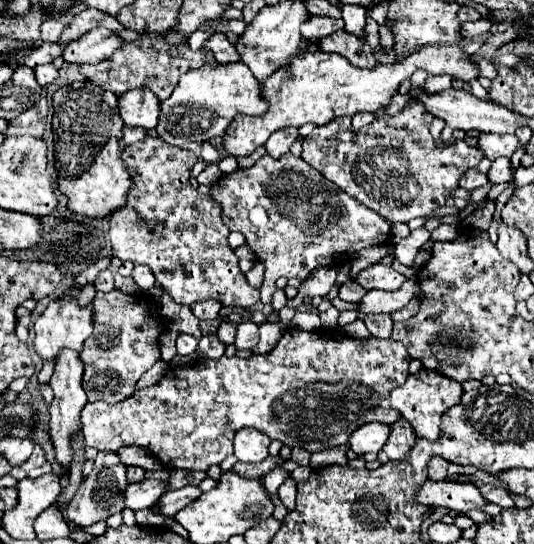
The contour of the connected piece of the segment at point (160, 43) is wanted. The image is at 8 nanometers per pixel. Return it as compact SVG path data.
M153 34L151 38L127 42L111 58L107 58L107 60L103 60L99 64L81 64L81 72L85 74L87 80L101 86L103 90L115 92L117 96L125 94L125 92L129 92L133 88L147 86L163 102L165 98L171 96L171 92L177 86L177 80L179 80L181 74L185 74L189 70L195 70L195 68L201 68L207 62L215 62L209 52L203 52L203 50L193 52L187 44L181 46L181 48L169 48L161 36Z

